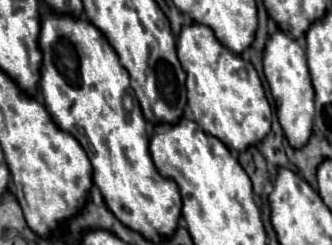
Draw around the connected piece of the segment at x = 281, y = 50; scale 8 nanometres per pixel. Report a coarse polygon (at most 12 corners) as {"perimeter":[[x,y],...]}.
{"perimeter":[[277,30],[265,78],[291,146],[313,132],[303,44]]}

